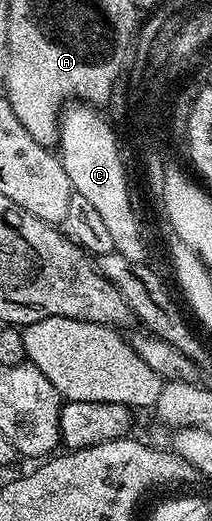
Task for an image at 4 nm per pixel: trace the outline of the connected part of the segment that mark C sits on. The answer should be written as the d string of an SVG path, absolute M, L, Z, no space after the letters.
M80 101L74 102L62 110L59 158L63 169L67 169L67 177L71 181L74 192L87 197L87 202L99 212L105 227L109 230L114 252L127 257L127 261L145 263L147 259L145 257L145 239L141 236L141 223L137 220L137 211L133 208L132 197L129 196L131 188L127 183L124 161L121 157L121 144L114 124L104 114L101 116L97 111L100 110Z

